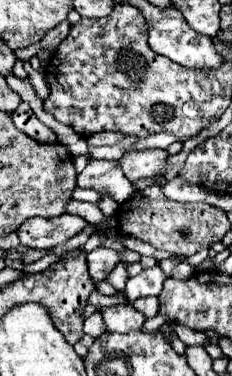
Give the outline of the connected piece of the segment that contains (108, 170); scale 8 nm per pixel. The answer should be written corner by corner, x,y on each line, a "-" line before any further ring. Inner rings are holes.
89,160
85,170
77,176
79,188
93,188
99,194
109,192
119,204
131,198
133,184
123,176
121,166
113,160

